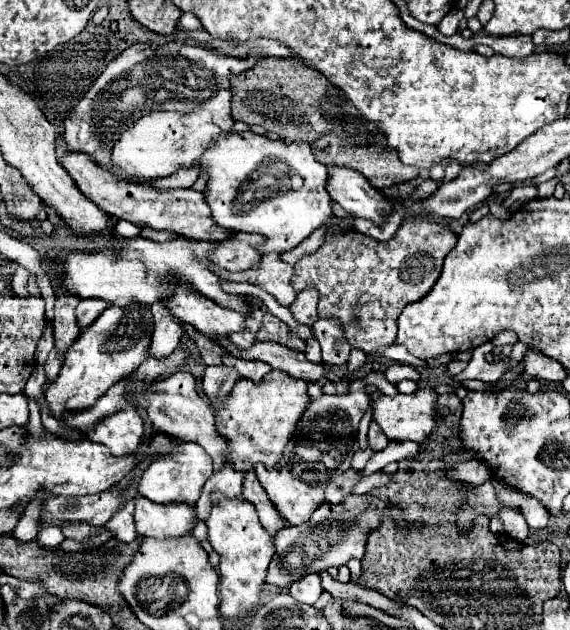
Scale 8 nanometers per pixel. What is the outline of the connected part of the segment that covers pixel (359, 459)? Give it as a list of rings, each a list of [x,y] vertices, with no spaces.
[[[364,449],[364,451],[356,451],[354,453],[354,457],[352,457],[352,465],[350,465],[350,469],[354,469],[354,471],[360,471],[364,465],[366,465],[366,461],[372,457],[372,451],[370,449]]]

